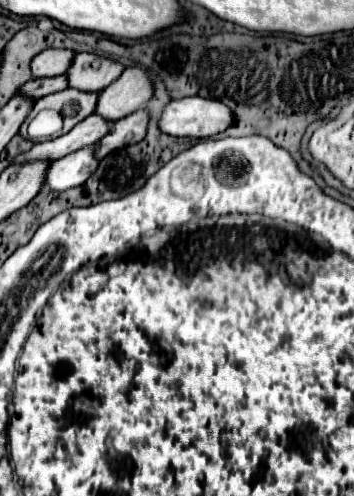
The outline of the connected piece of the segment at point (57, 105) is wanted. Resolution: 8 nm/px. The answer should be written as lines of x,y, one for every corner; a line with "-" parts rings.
64,89
60,93
52,93
44,99
38,99
32,107
32,111
28,113
28,119
24,119
24,123
20,125
20,137
28,137
26,135
26,127
28,123
42,111
42,109
54,109
62,115
62,131
68,133
76,123
80,123
82,119
86,119
88,115
94,113
94,107
96,107
96,99
98,99
98,93
84,93
84,91
78,91
78,89

